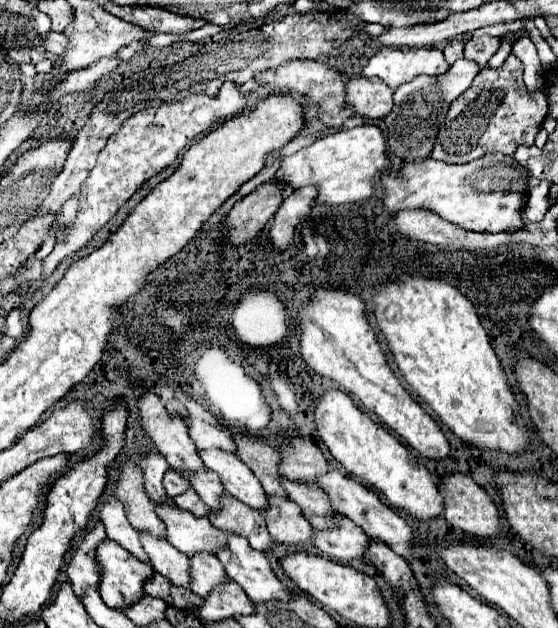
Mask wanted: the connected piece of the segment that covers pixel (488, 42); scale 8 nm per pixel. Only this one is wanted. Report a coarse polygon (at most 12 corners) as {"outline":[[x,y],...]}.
{"outline":[[494,36],[470,38],[464,58],[480,68],[500,48]]}

